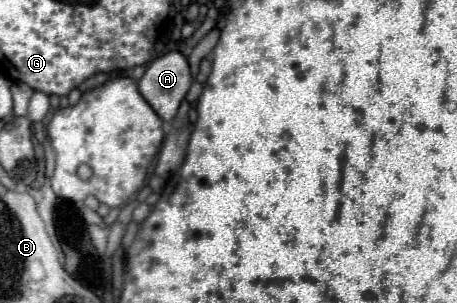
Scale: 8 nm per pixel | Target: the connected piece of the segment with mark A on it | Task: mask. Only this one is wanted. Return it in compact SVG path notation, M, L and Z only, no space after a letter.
M167 52L147 66L137 88L157 116L163 122L171 122L191 82L187 58L181 52Z

